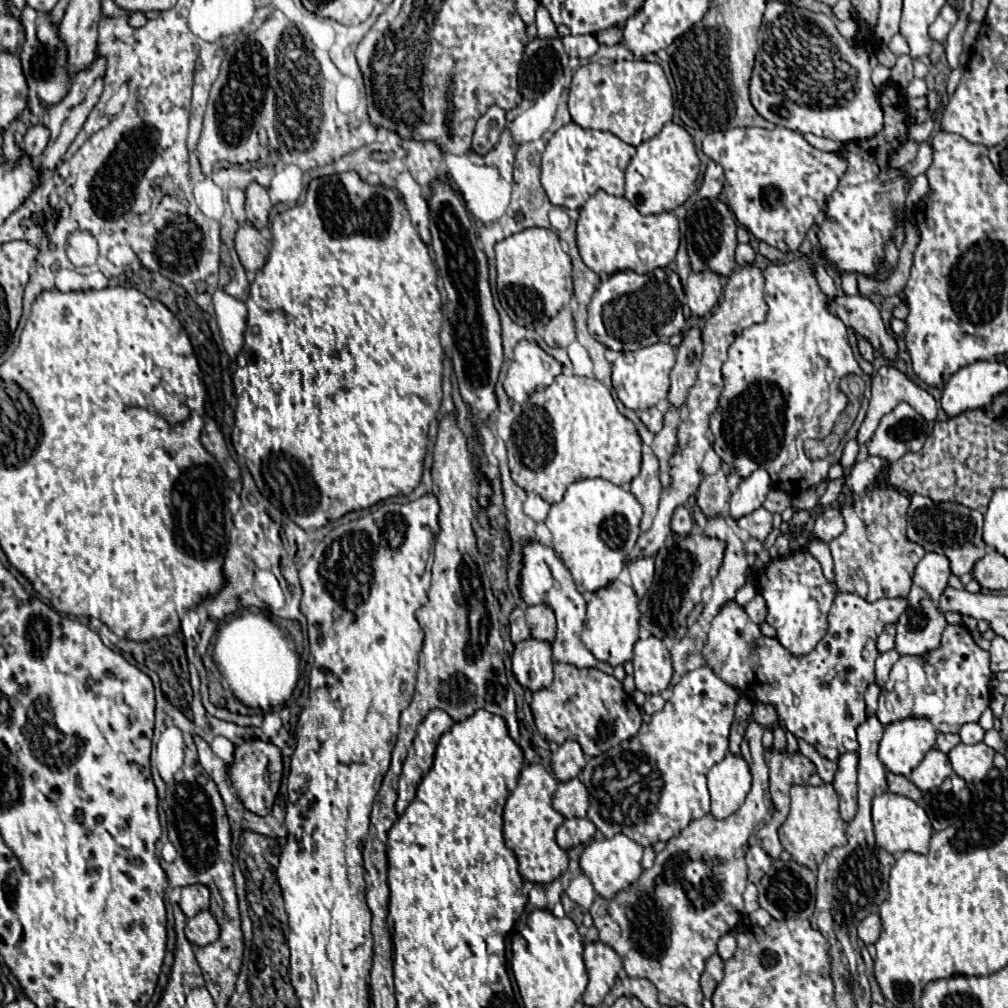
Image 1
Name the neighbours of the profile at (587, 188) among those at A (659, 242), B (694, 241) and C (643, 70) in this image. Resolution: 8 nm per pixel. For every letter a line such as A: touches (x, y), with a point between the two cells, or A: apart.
A: touches (605, 192)
B: apart
C: touches (606, 131)

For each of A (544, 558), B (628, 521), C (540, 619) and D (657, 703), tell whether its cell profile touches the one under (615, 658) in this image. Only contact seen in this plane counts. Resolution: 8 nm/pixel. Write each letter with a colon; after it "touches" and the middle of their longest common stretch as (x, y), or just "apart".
A: touches (585, 645)
B: touches (605, 586)
C: apart
D: apart

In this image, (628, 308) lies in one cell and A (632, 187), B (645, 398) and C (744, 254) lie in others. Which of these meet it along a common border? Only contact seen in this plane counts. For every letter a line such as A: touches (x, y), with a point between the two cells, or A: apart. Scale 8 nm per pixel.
A: apart
B: touches (642, 347)
C: apart

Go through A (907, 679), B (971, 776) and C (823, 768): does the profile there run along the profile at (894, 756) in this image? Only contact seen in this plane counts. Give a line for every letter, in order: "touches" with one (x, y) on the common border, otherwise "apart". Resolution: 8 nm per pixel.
A: touches (915, 716)
B: apart
C: apart

